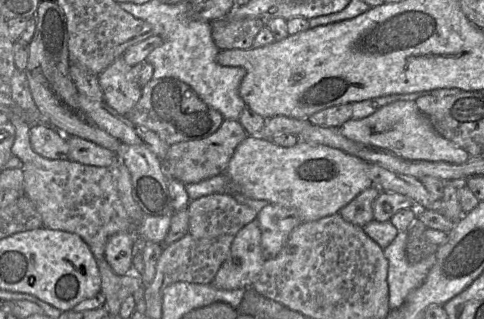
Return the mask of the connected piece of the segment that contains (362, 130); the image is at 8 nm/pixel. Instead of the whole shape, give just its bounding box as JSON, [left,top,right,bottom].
[339,101,467,164]

